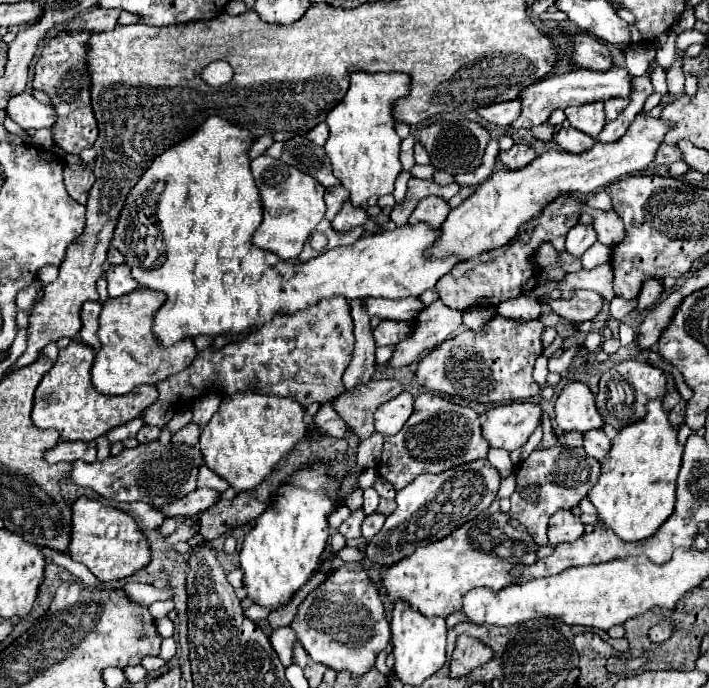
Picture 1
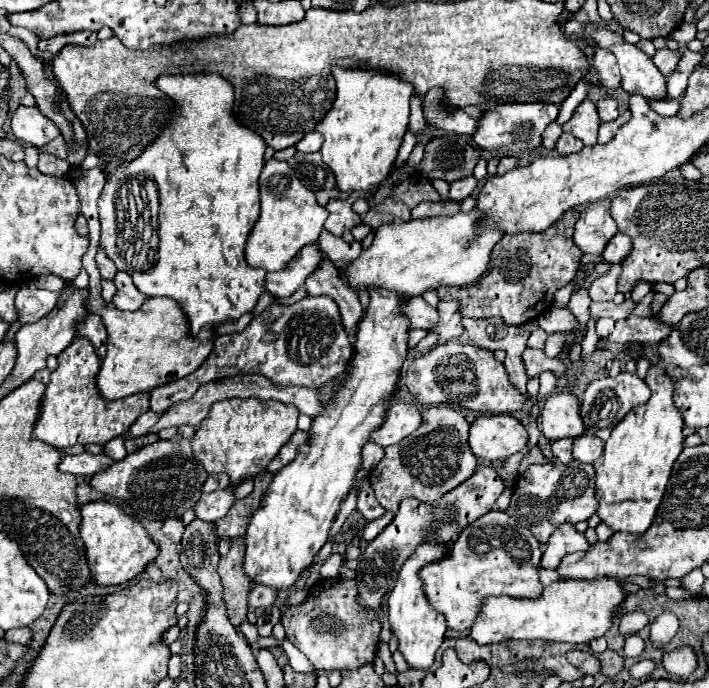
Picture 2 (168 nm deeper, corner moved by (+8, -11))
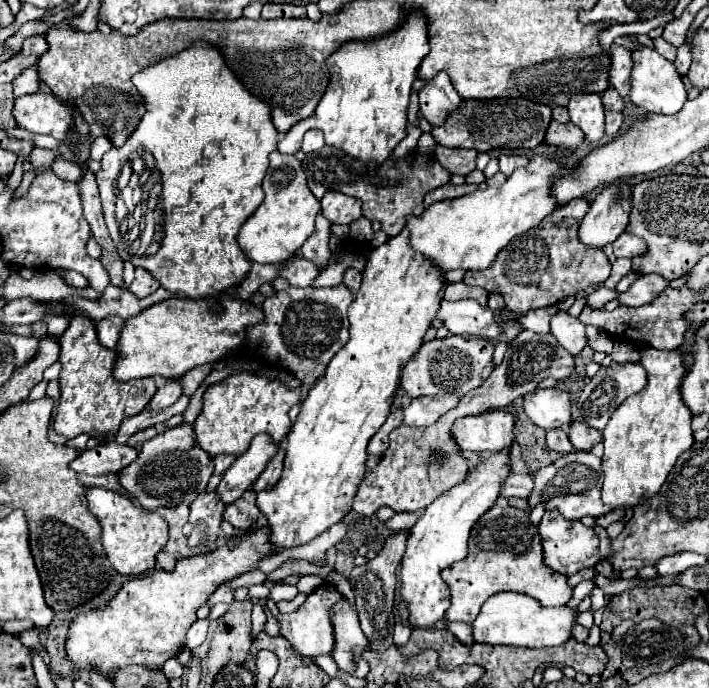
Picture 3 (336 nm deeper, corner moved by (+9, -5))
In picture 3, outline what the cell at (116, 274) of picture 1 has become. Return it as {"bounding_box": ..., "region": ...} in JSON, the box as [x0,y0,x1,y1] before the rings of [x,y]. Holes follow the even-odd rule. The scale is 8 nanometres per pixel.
{"bounding_box":[129,269,157,299],"region":[[[135,269],[135,281],[129,285],[129,291],[137,297],[137,299],[145,299],[149,297],[155,289],[157,289],[157,281],[153,281],[153,277],[149,277],[149,273],[145,273],[145,269]]]}

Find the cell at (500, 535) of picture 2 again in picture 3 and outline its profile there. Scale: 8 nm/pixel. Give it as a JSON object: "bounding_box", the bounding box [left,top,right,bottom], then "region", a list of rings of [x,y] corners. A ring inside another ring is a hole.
{"bounding_box":[441,505,571,623],"region":[[[493,505],[471,529],[469,553],[463,561],[453,563],[449,569],[441,573],[443,581],[449,587],[451,607],[445,617],[449,621],[473,623],[479,615],[483,603],[501,591],[525,593],[537,599],[547,607],[561,607],[571,599],[571,587],[567,585],[567,577],[555,573],[543,563],[543,547],[539,529],[531,523],[529,513],[509,507],[509,505]]]}

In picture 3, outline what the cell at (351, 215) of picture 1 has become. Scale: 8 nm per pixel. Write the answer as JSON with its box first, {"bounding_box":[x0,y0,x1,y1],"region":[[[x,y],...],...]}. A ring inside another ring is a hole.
{"bounding_box":[321,191,361,225],"region":[[[327,191],[321,199],[321,207],[325,219],[337,225],[349,225],[351,221],[361,217],[361,201],[357,201],[355,197],[345,197],[343,193]]]}

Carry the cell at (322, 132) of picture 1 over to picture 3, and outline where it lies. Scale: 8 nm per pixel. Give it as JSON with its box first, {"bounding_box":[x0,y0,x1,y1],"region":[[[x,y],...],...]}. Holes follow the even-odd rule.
{"bounding_box":[301,129,325,153],"region":[[[309,129],[303,137],[303,147],[301,151],[303,153],[311,153],[311,151],[317,151],[321,149],[325,143],[323,143],[323,133],[319,129]]]}

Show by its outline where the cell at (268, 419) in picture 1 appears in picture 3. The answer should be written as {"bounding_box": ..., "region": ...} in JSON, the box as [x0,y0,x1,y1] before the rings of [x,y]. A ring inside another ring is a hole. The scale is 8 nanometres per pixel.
{"bounding_box":[193,373,301,455],"region":[[[253,373],[229,375],[221,383],[211,385],[203,395],[203,409],[193,425],[199,447],[209,455],[241,455],[249,449],[255,435],[267,433],[275,443],[281,443],[291,431],[289,409],[301,401],[299,389],[285,389],[281,381],[265,381],[265,377],[253,377]]]}

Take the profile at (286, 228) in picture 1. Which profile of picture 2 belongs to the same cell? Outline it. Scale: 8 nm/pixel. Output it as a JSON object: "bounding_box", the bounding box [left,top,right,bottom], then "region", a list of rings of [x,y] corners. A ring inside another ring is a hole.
{"bounding_box":[246,159,328,271],"region":[[[268,159],[260,175],[260,199],[262,211],[246,243],[246,261],[252,267],[268,267],[266,271],[280,271],[298,255],[298,251],[310,243],[318,245],[318,235],[328,217],[328,211],[316,203],[312,191],[308,191],[300,179],[292,173],[286,161]]]}

